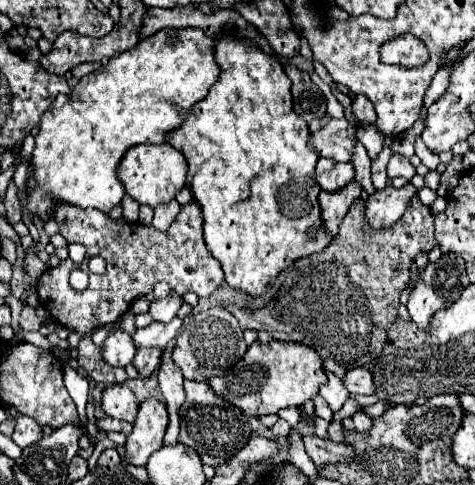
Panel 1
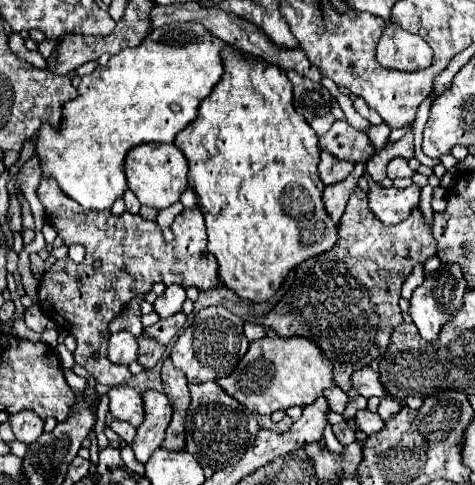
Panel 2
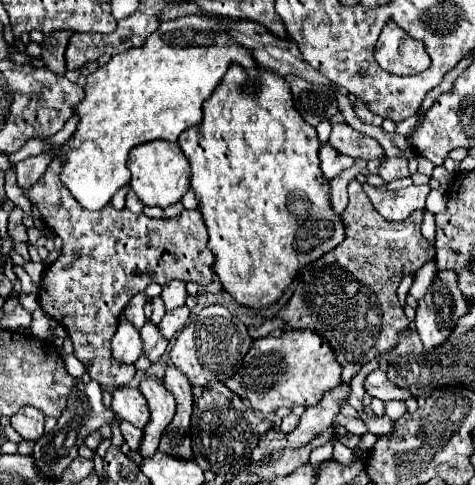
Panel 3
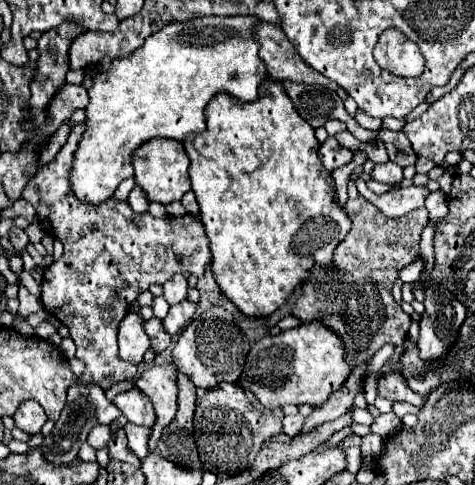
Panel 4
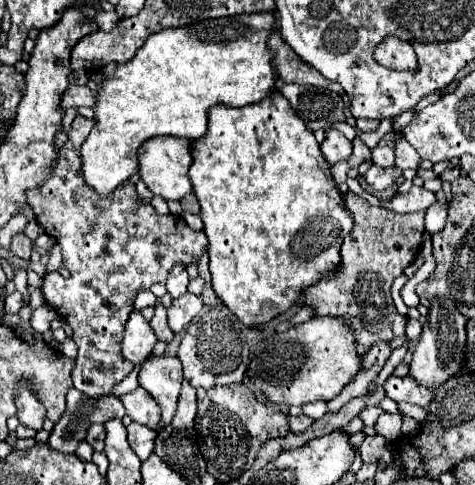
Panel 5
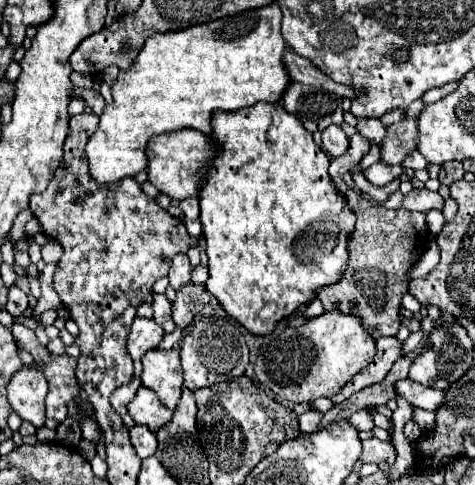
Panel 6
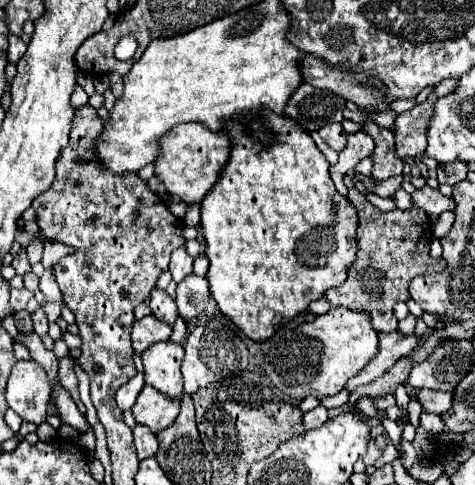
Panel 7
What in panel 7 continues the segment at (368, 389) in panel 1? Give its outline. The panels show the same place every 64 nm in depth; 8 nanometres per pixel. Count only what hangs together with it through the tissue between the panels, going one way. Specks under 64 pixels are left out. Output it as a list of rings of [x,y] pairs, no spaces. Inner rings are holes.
[[[404,384],[404,388],[406,388],[406,394],[410,398],[416,396],[420,400],[422,410],[426,410],[426,412],[440,414],[452,406],[452,394],[450,392],[436,392],[436,390],[424,390],[424,388],[420,392],[412,392],[412,388],[408,388],[406,384]]]

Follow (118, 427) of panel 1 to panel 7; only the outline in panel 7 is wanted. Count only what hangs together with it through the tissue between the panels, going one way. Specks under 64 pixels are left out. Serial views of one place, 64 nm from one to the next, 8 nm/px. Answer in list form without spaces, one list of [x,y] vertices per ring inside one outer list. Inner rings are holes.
[[[136,426],[132,432],[134,432],[134,446],[138,450],[138,458],[144,460],[144,458],[154,456],[156,450],[158,450],[156,436],[148,428],[144,428],[144,426]]]

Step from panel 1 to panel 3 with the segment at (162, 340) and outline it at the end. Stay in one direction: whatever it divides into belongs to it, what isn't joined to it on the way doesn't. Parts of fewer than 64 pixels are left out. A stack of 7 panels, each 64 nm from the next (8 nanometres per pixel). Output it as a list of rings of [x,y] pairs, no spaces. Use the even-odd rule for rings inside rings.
[[[186,306],[176,308],[176,310],[172,310],[172,312],[166,312],[164,318],[162,318],[160,324],[158,324],[160,334],[162,334],[166,340],[170,340],[172,336],[176,336],[176,334],[184,328],[188,316],[190,316],[190,310],[188,310]]]

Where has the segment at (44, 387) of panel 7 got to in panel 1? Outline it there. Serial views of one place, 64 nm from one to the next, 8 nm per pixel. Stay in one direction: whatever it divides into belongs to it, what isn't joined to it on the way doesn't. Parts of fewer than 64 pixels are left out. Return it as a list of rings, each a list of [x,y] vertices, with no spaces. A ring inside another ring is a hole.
[[[22,414],[16,418],[16,430],[14,430],[12,438],[20,448],[28,448],[42,438],[42,428],[36,424],[34,418]]]

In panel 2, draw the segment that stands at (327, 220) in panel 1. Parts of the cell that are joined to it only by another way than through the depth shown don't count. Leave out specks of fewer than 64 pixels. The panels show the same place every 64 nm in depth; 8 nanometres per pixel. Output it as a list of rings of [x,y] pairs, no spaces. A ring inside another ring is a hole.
[[[358,162],[356,168],[354,168],[354,172],[352,172],[346,180],[324,188],[322,200],[324,200],[324,206],[326,206],[326,210],[328,210],[328,216],[332,218],[334,224],[338,224],[338,220],[342,218],[344,208],[346,208],[346,204],[348,204],[348,198],[350,198],[350,194],[354,192],[354,188],[356,188],[356,184],[358,184],[358,178],[360,178],[362,174],[364,174],[364,164]]]

